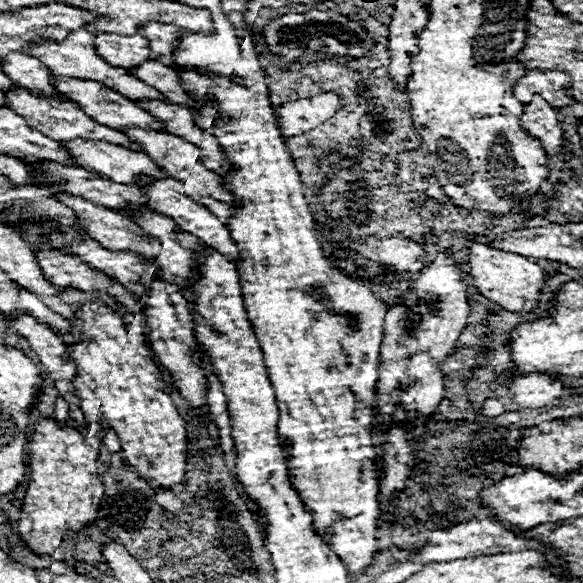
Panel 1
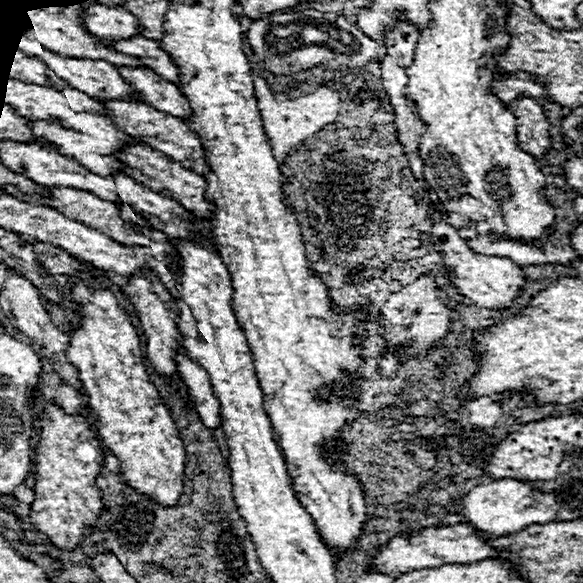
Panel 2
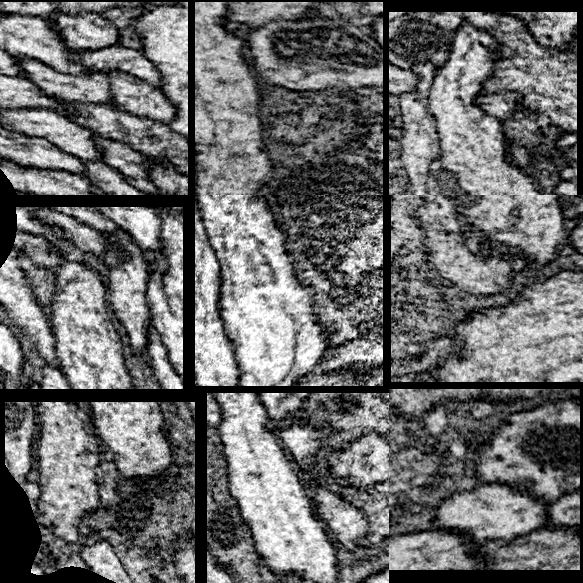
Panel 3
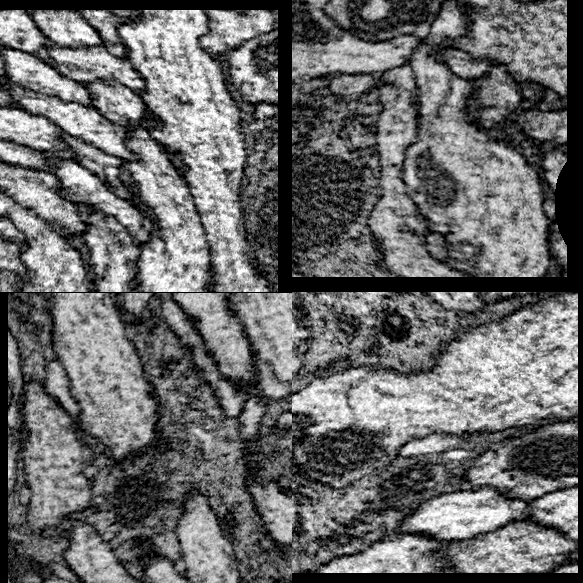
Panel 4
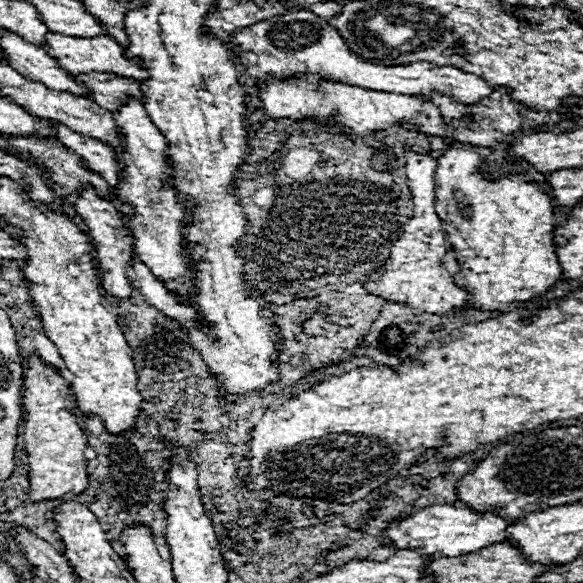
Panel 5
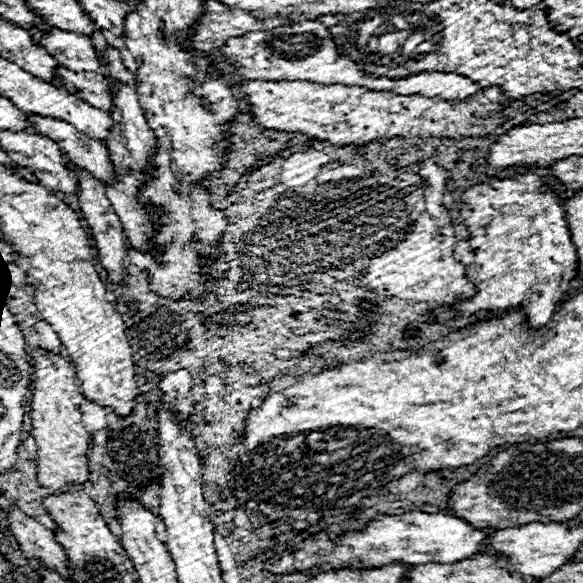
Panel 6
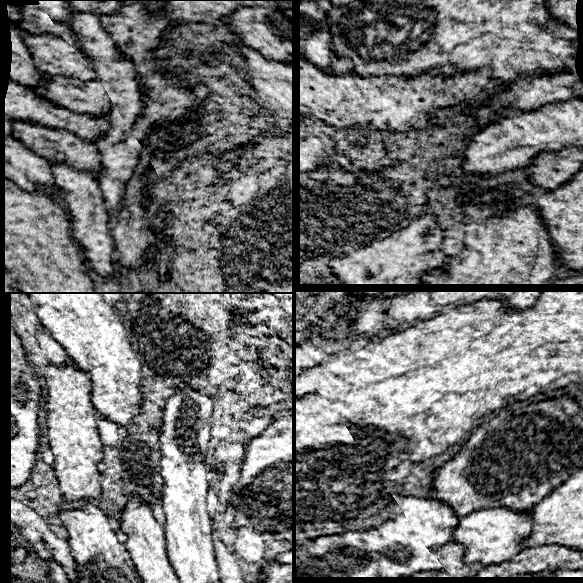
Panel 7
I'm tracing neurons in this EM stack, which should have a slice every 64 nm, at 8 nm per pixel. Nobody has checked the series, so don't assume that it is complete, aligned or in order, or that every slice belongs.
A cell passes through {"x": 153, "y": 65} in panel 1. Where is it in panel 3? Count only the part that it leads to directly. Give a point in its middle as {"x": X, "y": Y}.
{"x": 129, "y": 61}

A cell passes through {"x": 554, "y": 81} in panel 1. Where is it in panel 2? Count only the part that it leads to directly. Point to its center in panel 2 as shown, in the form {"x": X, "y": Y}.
{"x": 519, "y": 84}

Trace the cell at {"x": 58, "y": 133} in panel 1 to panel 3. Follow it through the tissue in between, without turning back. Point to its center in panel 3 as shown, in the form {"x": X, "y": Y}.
{"x": 7, "y": 92}

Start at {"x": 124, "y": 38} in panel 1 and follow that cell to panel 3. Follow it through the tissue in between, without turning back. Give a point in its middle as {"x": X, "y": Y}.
{"x": 81, "y": 31}

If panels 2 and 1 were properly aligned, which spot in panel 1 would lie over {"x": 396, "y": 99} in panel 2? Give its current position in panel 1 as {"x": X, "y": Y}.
{"x": 405, "y": 96}

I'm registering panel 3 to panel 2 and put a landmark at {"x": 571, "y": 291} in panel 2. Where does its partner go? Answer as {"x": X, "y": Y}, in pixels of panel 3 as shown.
{"x": 574, "y": 285}

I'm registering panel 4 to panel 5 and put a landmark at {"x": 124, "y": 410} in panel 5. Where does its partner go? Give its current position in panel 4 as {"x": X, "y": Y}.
{"x": 127, "y": 421}

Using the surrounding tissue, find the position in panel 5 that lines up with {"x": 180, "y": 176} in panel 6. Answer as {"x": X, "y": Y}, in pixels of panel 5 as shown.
{"x": 180, "y": 173}

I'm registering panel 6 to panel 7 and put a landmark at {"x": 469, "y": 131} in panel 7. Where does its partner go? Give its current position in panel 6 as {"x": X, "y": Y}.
{"x": 476, "y": 139}

